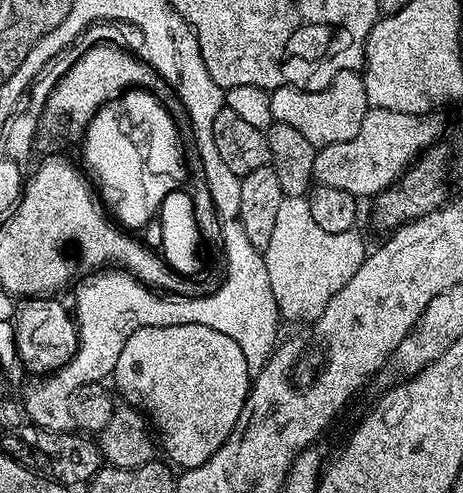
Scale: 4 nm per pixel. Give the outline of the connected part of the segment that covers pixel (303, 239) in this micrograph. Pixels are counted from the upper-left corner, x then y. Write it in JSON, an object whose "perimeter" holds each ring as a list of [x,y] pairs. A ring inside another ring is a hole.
{"perimeter":[[[285,196],[282,207],[274,221],[274,231],[270,237],[270,246],[262,250],[266,274],[270,274],[270,290],[274,290],[274,302],[278,306],[281,317],[288,320],[308,320],[315,322],[326,310],[330,298],[354,278],[358,266],[362,266],[366,255],[364,240],[359,236],[359,231],[353,230],[342,234],[329,234],[321,230],[310,215],[310,206],[303,196]]]}

